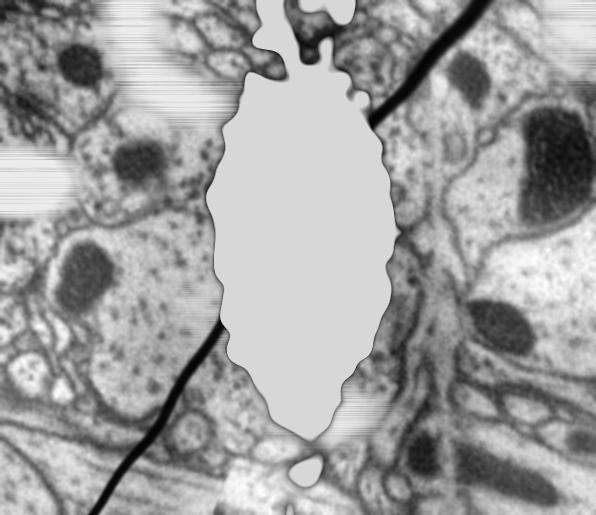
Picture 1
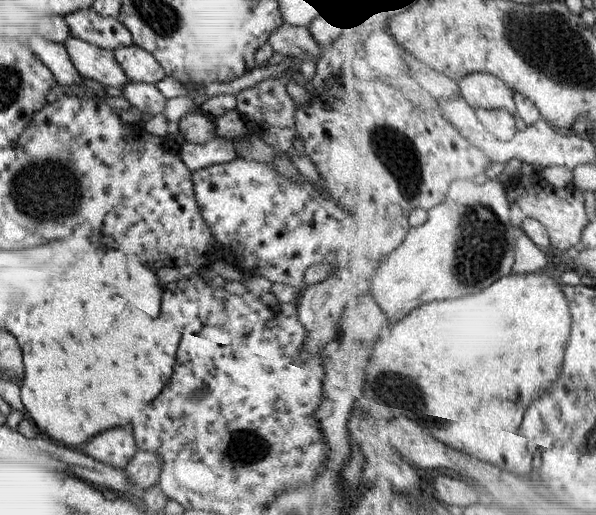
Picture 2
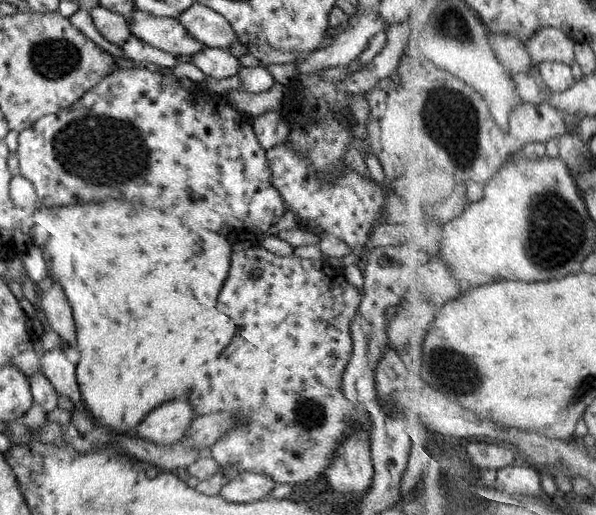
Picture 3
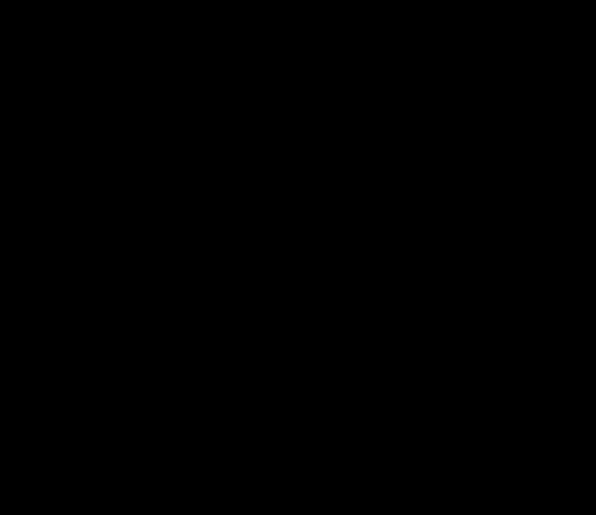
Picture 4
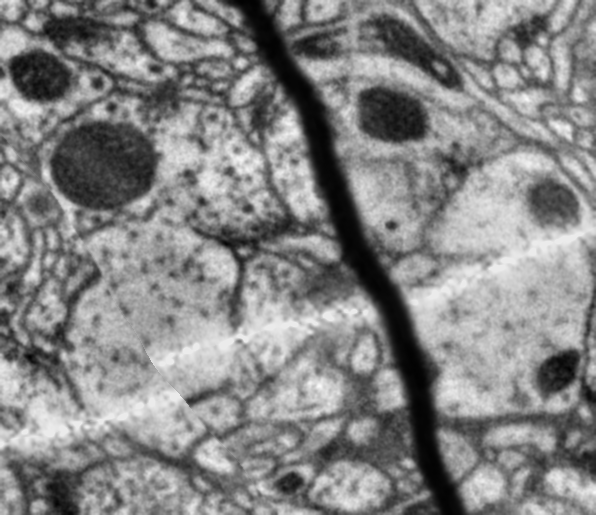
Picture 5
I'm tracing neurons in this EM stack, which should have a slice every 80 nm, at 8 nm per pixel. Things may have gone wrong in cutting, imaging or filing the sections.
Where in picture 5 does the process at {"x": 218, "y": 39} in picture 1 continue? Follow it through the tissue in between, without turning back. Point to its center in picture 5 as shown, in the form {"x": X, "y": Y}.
{"x": 180, "y": 14}

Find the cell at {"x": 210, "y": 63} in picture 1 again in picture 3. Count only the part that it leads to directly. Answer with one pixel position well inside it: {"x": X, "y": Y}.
{"x": 217, "y": 63}

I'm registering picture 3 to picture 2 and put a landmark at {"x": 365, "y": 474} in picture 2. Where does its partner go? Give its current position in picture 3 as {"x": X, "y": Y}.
{"x": 416, "y": 455}

